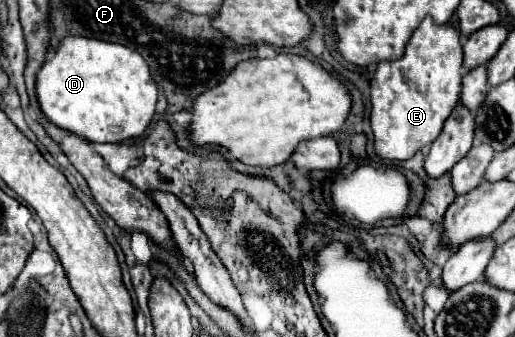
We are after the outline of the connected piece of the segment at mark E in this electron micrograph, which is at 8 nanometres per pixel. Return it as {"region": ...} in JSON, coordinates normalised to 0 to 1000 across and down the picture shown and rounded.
{"region":[[[823,56],[796,110],[781,175],[742,181],[718,234],[726,454],[738,472],[788,478],[808,448],[839,430],[893,300],[897,217],[893,98],[874,74],[847,74],[839,56]]]}

